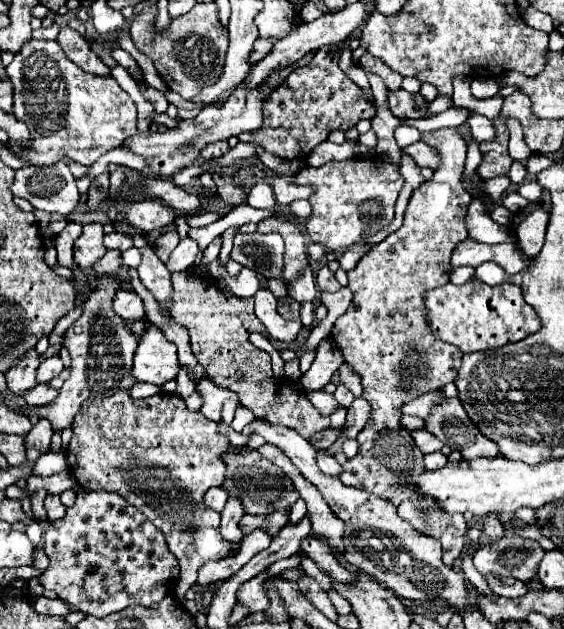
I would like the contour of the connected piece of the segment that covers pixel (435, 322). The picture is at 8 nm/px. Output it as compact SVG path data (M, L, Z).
M475 277L463 285L447 283L439 289L427 291L425 309L425 319L433 335L441 341L455 343L463 353L497 349L507 343L521 341L527 335L539 331L541 327L541 321L533 307L525 303L521 287L513 283L501 283L491 287Z

